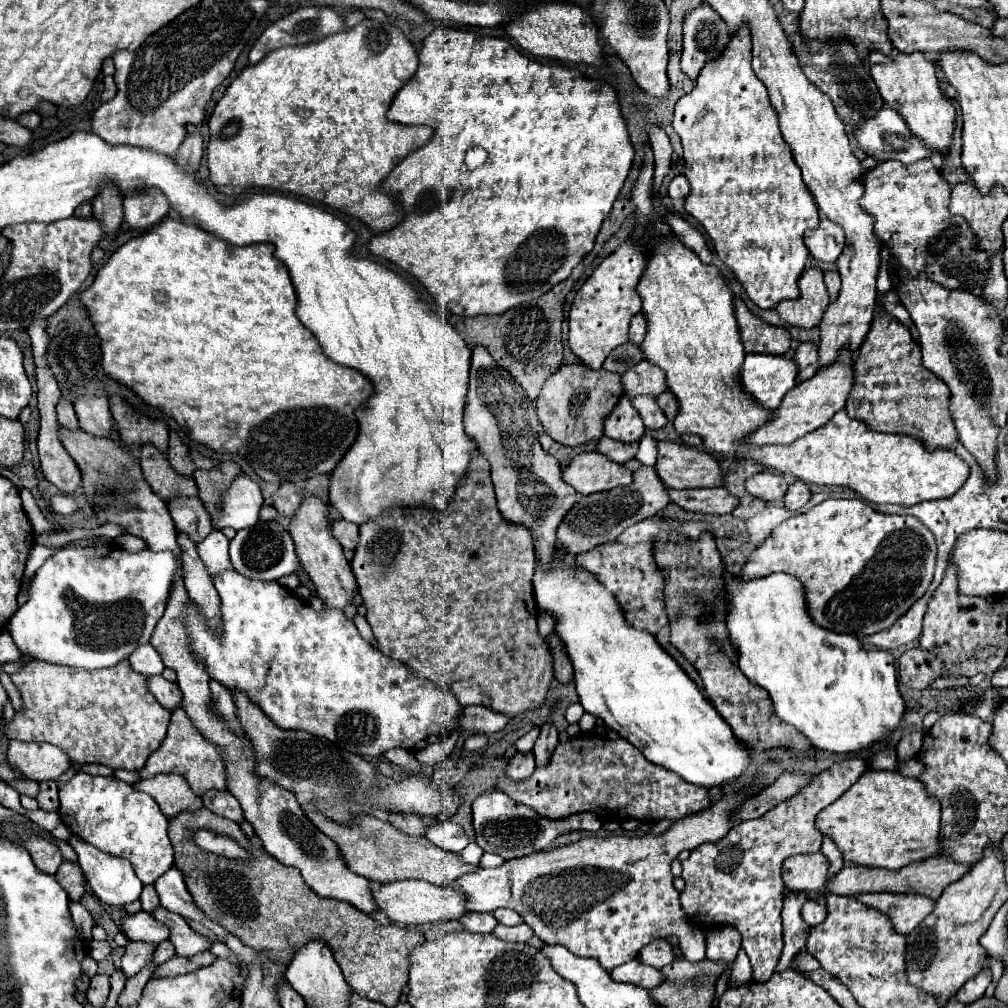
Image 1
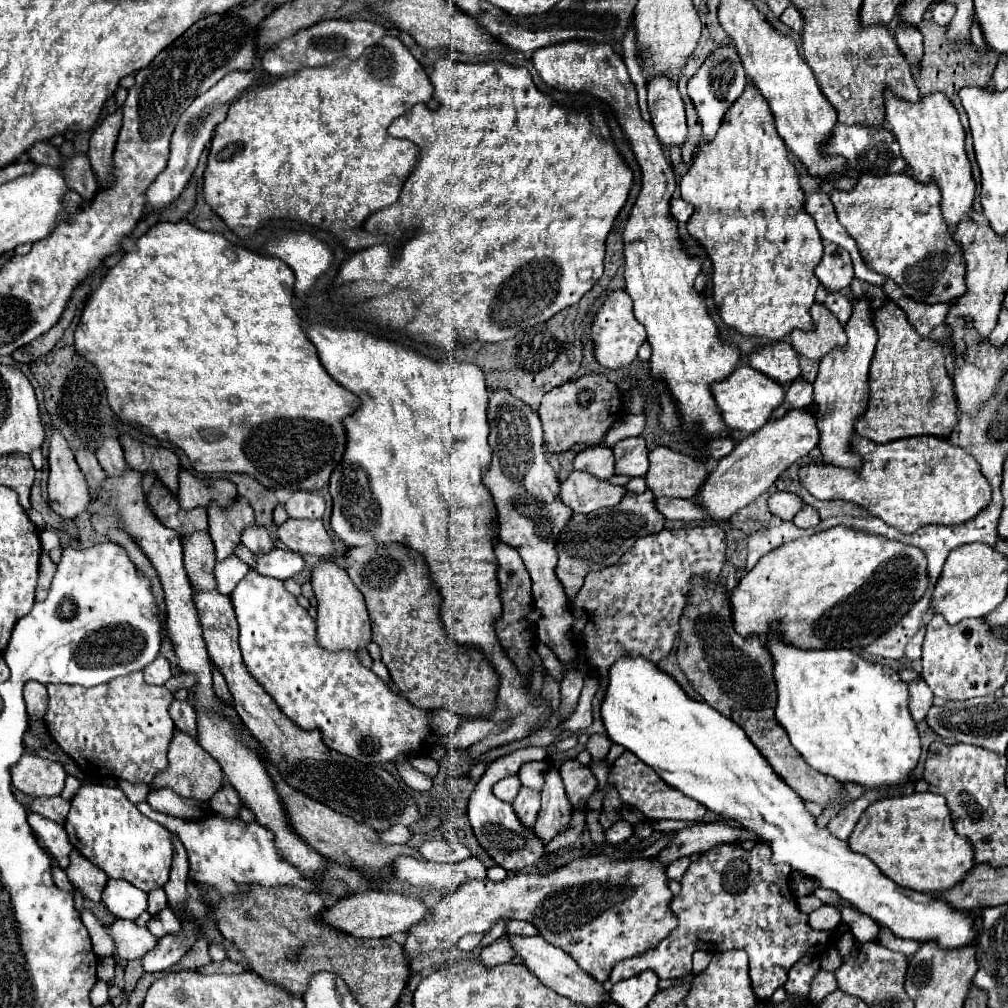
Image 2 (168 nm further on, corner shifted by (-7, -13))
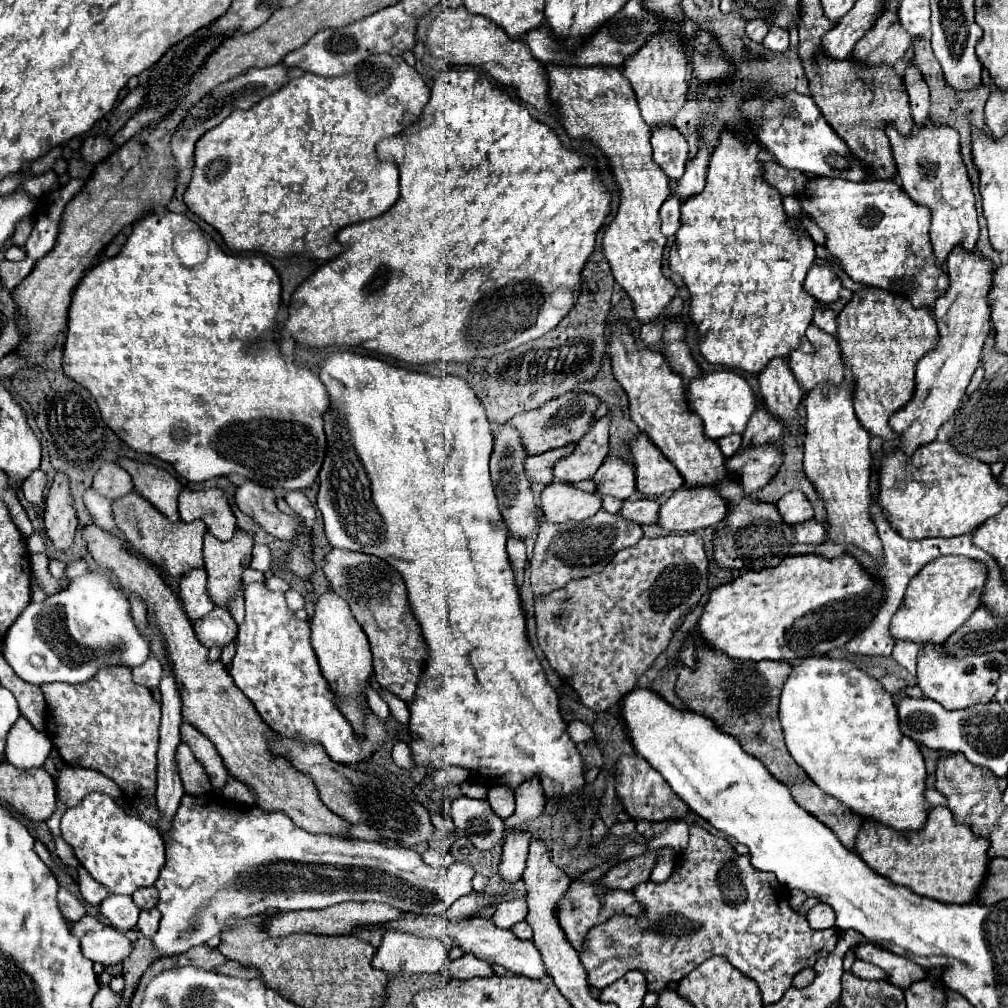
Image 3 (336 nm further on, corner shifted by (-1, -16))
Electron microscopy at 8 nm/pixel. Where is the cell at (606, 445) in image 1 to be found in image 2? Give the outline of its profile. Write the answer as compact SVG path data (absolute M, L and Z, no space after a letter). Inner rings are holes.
M606 445L586 447L584 451L580 451L576 455L574 467L578 471L592 473L598 479L610 479L616 473L616 463L614 463L612 447L606 447Z

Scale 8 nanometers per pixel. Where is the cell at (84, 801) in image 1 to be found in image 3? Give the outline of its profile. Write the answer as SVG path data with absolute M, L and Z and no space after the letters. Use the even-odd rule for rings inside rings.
M92 792L78 806L68 808L60 830L80 864L112 894L132 894L142 886L152 886L164 864L164 840L158 828L130 816L106 794Z

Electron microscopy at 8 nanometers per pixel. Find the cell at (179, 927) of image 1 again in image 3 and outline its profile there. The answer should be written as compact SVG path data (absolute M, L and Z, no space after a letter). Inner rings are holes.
M158 908L142 910L142 912L140 912L140 920L138 920L138 930L140 930L144 936L152 938L152 936L156 934L156 930L158 930L158 922L160 922L160 912L158 912Z

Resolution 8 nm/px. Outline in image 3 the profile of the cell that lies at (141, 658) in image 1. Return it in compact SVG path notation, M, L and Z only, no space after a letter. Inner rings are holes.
M150 654L150 660L146 660L146 664L140 664L138 668L132 670L132 676L134 676L134 682L140 684L140 686L146 686L146 688L156 688L162 680L162 664L158 658L154 658Z

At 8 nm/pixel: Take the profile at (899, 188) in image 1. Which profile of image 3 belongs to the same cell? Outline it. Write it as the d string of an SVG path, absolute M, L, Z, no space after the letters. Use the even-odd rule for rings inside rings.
M812 178L796 192L802 214L824 230L826 250L858 284L876 286L904 296L918 306L932 306L948 288L948 274L934 264L930 244L930 210L914 204L892 180L850 182Z

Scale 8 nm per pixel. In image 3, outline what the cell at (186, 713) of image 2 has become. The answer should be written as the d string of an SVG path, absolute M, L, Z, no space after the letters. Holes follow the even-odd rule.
M188 722L182 724L180 734L182 734L182 742L186 742L190 746L194 756L204 766L212 786L216 790L222 790L222 786L226 784L226 778L228 778L228 772L226 772L226 766L224 766L218 750L214 748L214 744L210 744L210 740L202 732L198 732L194 726L190 726Z

